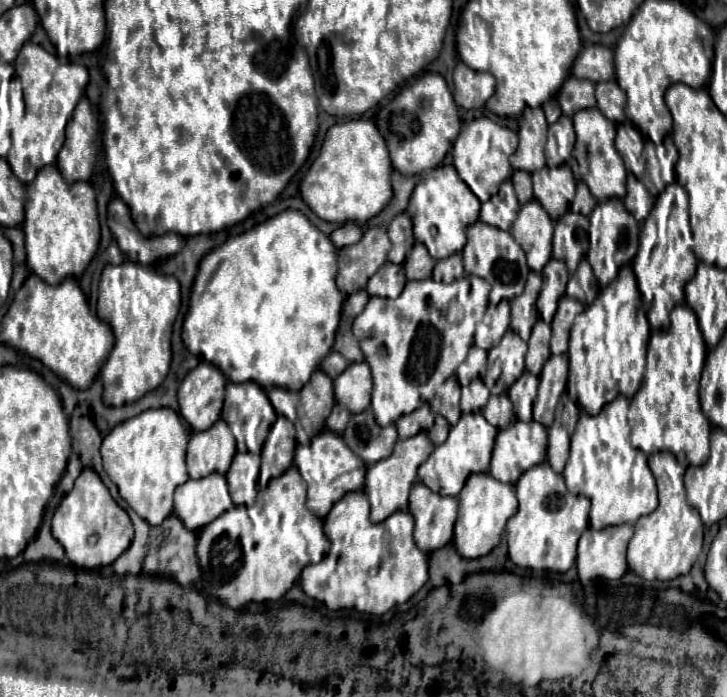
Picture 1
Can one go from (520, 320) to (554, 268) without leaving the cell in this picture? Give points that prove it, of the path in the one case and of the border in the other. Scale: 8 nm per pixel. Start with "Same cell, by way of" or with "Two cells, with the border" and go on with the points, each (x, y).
Two cells, with the border (539, 318), (538, 310), (536, 307), (536, 301), (538, 300), (539, 294), (542, 290), (541, 273)

